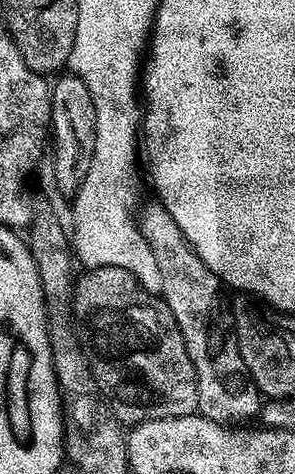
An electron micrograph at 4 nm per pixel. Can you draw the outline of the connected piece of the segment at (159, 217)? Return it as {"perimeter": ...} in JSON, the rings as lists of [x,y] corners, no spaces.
{"perimeter":[[[157,204],[144,205],[139,216],[139,225],[144,234],[150,249],[154,252],[155,266],[159,268],[159,278],[161,279],[160,295],[165,304],[171,310],[179,330],[183,334],[183,342],[190,360],[198,369],[210,368],[213,372],[218,372],[224,378],[236,377],[239,373],[246,371],[245,363],[239,351],[239,344],[233,340],[213,340],[213,331],[217,328],[217,280],[218,277],[206,268],[205,263],[197,257],[197,249],[183,235],[183,229],[177,224],[172,215],[170,217]]]}

